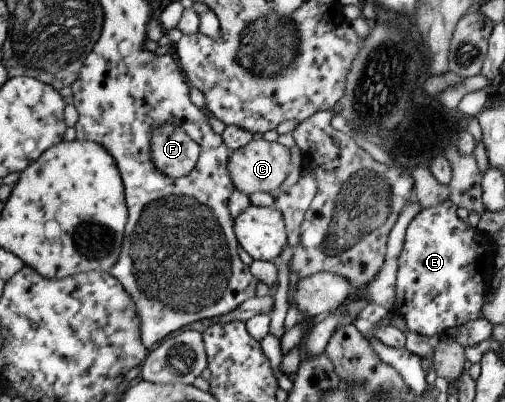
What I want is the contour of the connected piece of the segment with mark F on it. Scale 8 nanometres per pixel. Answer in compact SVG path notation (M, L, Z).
M174 124L154 130L149 149L155 167L172 178L186 176L196 166L201 151L191 134Z

